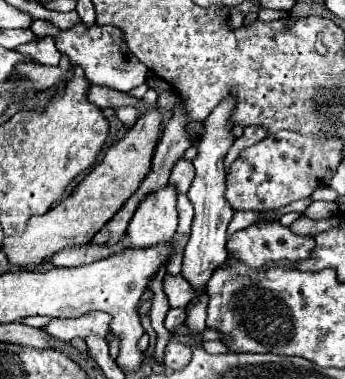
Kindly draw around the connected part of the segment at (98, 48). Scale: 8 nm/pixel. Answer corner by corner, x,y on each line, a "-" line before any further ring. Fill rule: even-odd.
36,19
34,25
30,25
30,31
40,37
40,35
52,35
56,39
56,47
60,53
66,53
70,57
72,65
80,65
88,77
90,83
94,85
106,85
110,89
116,91
132,91
138,85
142,85
146,81
146,73
148,69
132,55
128,53
128,47
122,39
122,31
114,29
114,27
100,27
100,25
76,25
72,29
66,31
58,31
54,25
50,25
48,21

